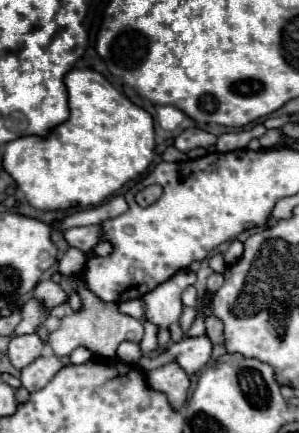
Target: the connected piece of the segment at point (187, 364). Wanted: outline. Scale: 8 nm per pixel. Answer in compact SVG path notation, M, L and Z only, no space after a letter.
M196 337L196 339L184 339L180 343L172 343L164 353L158 357L144 359L144 363L138 363L140 371L150 371L156 367L162 367L168 361L176 361L186 373L198 373L206 367L206 363L212 357L212 341L208 337Z

